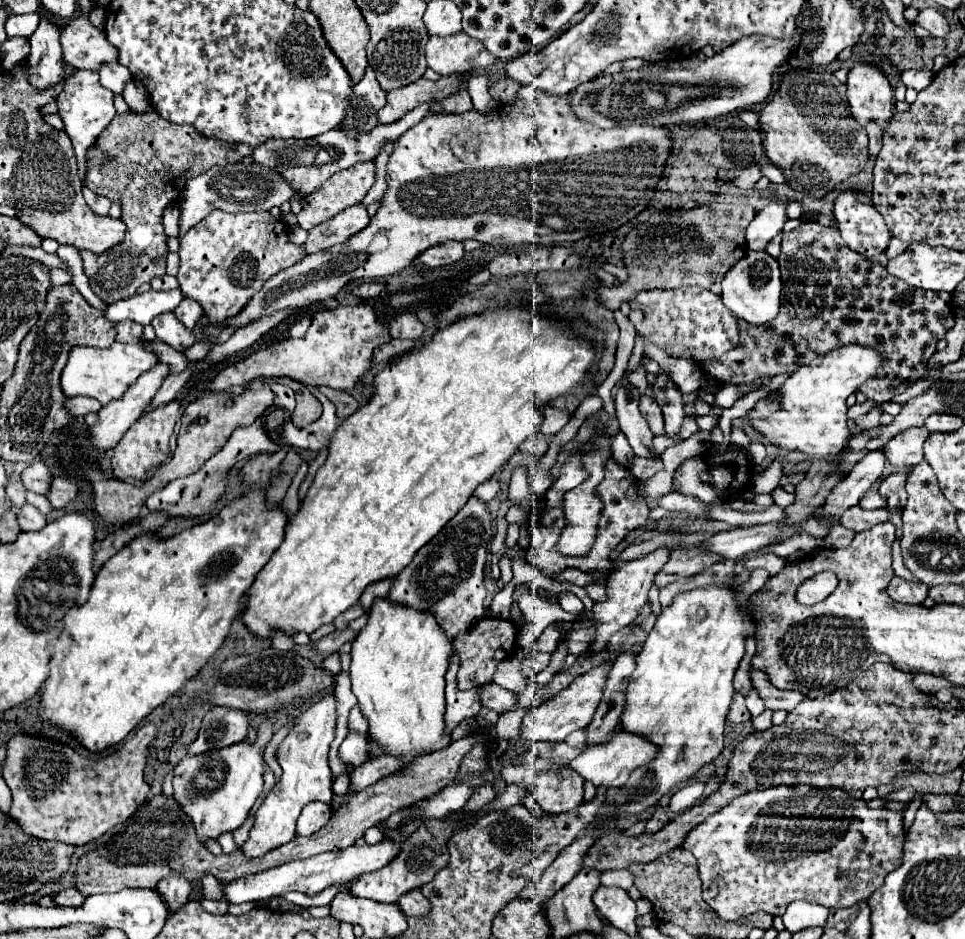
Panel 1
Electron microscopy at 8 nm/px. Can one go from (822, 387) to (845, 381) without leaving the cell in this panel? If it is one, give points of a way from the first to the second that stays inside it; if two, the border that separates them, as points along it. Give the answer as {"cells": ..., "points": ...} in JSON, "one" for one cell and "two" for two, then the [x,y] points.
{"cells":"one","points":[[834,384]]}

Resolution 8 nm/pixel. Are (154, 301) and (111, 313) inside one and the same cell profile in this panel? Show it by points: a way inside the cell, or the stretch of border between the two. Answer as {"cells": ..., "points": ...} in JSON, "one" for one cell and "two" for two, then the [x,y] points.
{"cells":"one","points":[[121,309]]}

